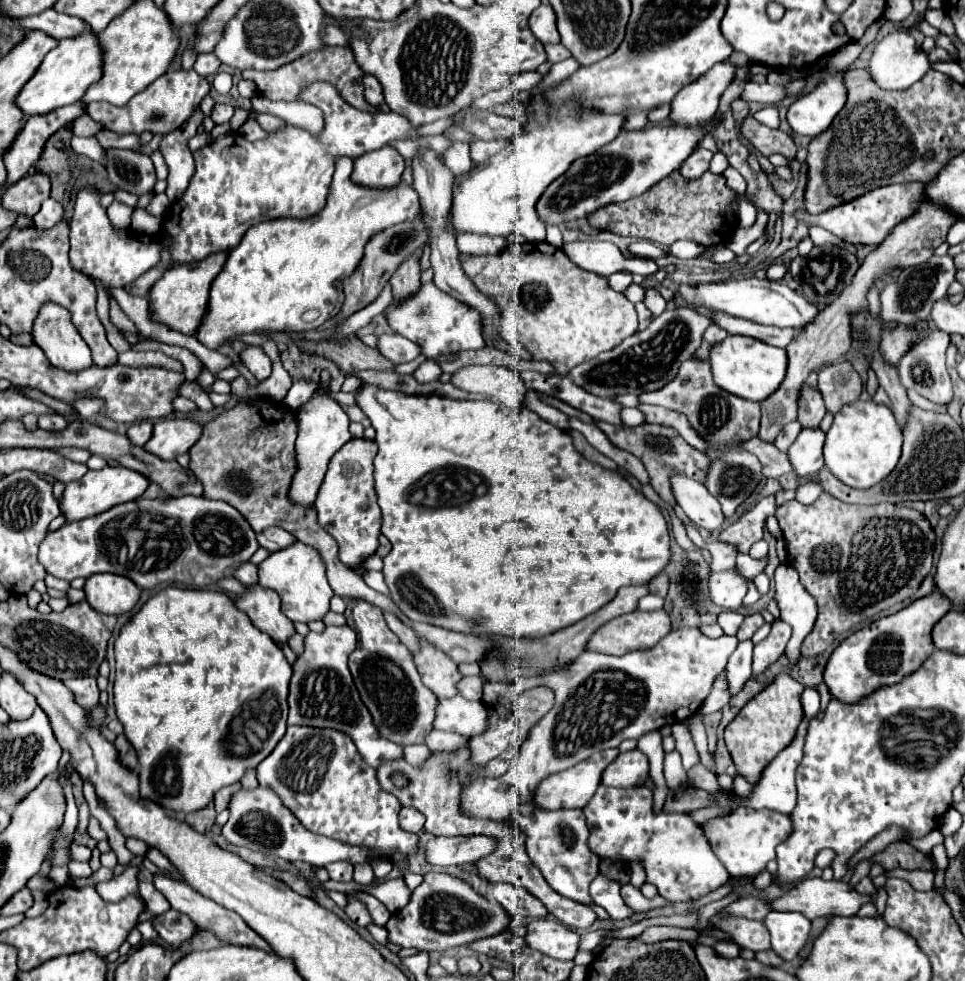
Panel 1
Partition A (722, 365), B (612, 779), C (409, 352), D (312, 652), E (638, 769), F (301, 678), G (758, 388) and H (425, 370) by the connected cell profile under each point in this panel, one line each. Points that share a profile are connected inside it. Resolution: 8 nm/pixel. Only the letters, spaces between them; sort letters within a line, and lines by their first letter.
A G
B E
C
D F
H

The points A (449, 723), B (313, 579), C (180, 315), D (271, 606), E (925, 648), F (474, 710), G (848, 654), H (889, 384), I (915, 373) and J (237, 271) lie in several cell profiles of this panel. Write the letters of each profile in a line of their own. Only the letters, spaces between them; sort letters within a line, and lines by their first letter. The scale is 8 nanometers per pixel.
A F
B
C
D
E G
H
I
J

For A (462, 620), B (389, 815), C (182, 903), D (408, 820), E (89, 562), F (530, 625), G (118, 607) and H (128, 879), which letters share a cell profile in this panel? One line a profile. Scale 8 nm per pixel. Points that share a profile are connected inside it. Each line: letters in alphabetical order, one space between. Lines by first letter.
A F
B
C
D
E
G
H

